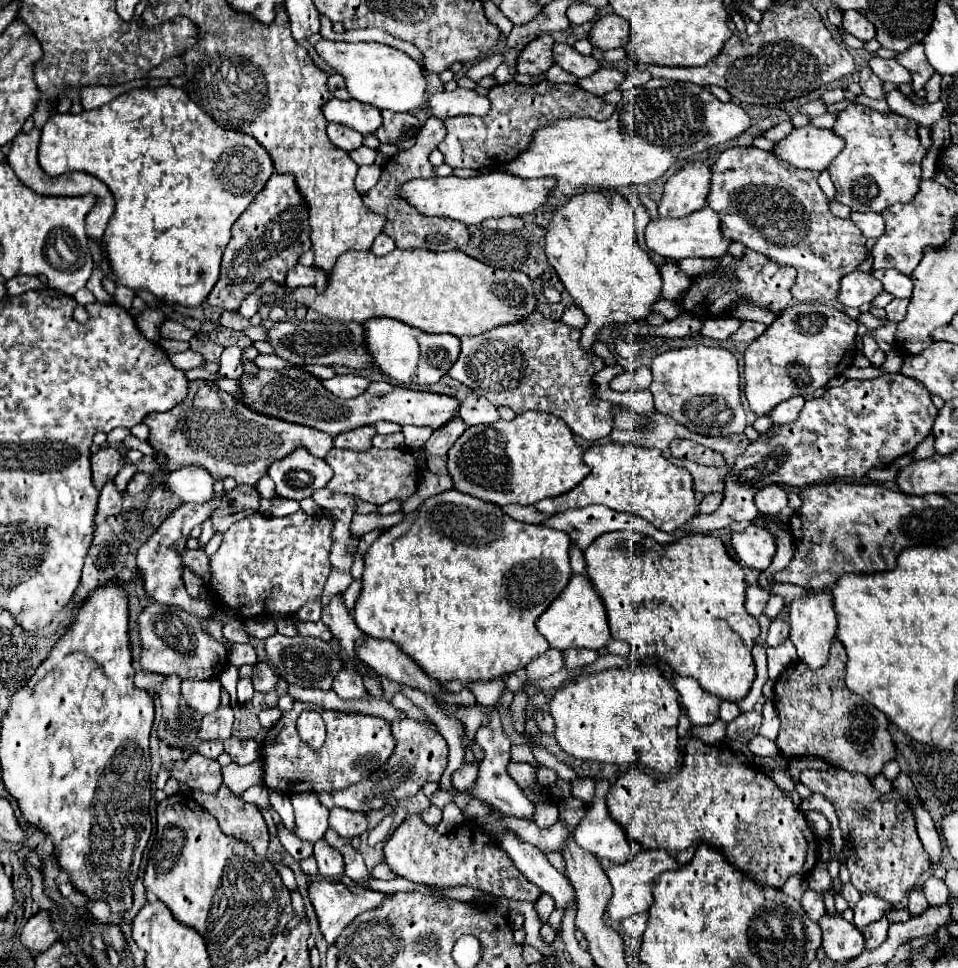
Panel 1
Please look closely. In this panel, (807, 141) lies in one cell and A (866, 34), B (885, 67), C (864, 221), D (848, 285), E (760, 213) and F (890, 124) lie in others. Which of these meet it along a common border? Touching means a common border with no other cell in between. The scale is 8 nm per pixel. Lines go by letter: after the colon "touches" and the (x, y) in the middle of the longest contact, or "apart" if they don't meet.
A: apart
B: apart
C: apart
D: apart
E: touches (792, 164)
F: touches (840, 150)

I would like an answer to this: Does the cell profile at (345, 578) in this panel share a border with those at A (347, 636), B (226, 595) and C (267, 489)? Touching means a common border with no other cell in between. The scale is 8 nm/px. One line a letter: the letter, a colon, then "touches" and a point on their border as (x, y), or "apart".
A: touches (330, 598)
B: touches (325, 581)
C: apart

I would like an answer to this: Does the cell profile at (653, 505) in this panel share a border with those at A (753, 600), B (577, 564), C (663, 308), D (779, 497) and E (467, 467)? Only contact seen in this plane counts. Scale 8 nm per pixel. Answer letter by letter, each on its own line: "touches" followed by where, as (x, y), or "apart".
A: apart
B: apart
C: apart
D: apart
E: touches (574, 486)

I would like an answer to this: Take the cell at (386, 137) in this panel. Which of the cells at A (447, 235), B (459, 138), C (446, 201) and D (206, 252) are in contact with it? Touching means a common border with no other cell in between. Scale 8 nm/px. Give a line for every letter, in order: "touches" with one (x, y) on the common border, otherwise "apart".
A: touches (414, 143)
B: apart
C: apart
D: apart

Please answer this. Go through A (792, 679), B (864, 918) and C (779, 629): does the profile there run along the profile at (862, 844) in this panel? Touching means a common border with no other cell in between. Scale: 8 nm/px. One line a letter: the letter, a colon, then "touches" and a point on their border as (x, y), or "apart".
A: touches (851, 772)
B: touches (879, 896)
C: apart

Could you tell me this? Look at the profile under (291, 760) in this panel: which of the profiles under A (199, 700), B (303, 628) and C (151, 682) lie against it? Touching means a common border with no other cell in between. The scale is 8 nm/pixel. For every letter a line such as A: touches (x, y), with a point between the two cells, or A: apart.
A: apart
B: apart
C: apart

